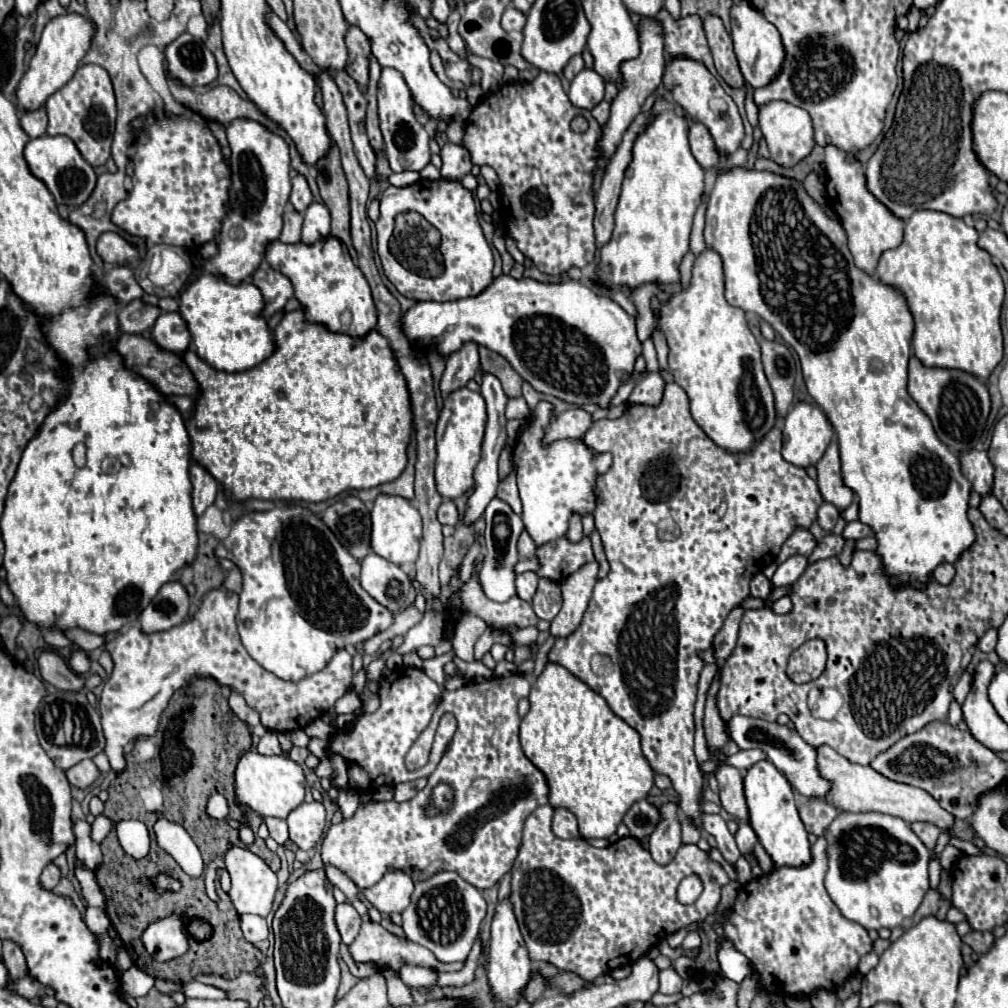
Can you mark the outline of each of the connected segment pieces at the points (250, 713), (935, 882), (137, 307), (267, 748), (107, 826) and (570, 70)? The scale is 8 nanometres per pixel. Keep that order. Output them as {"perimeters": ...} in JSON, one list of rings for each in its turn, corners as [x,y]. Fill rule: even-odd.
{"perimeters":[[[[233,693],[233,695],[229,697],[229,707],[231,707],[231,711],[233,711],[239,719],[243,719],[243,721],[249,725],[249,729],[253,729],[255,725],[259,725],[259,715],[257,715],[251,707],[247,707],[247,703],[245,703],[245,699],[243,699],[241,695]]],[[[937,858],[930,859],[928,870],[929,870],[930,887],[937,888],[940,883],[941,874],[944,871]]],[[[135,299],[129,305],[119,309],[119,315],[117,315],[119,331],[131,333],[131,335],[141,335],[153,327],[153,323],[159,315],[161,315],[161,311],[157,307],[143,305],[139,299]]],[[[267,731],[267,733],[261,737],[261,741],[259,741],[259,745],[255,747],[255,751],[257,751],[259,755],[279,755],[279,753],[281,753],[281,747],[279,747],[279,741],[277,741],[275,731]]],[[[99,815],[92,823],[91,839],[95,839],[95,843],[101,843],[111,831],[111,827],[113,827],[113,821],[109,821],[105,815]]],[[[575,55],[569,63],[567,63],[567,67],[563,69],[563,75],[571,81],[579,71],[583,71],[583,67],[585,67],[585,63],[583,63],[583,57],[581,55]]]]}

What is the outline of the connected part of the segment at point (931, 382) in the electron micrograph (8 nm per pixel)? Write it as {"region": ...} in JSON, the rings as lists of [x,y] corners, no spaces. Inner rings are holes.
{"region":[[[919,359],[909,361],[909,395],[931,419],[937,437],[955,453],[971,451],[981,439],[987,417],[991,413],[991,399],[983,381],[969,373],[955,369],[923,367]]]}

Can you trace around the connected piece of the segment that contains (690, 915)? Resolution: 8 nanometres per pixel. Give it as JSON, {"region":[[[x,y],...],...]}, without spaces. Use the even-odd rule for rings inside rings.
{"region":[[[541,805],[541,807],[537,807],[537,809],[527,817],[525,827],[523,827],[523,843],[521,843],[521,847],[519,847],[517,861],[515,861],[515,865],[513,865],[513,869],[511,869],[511,897],[509,897],[509,899],[511,899],[511,905],[513,905],[515,917],[517,917],[517,921],[519,921],[519,929],[521,929],[523,941],[525,941],[525,945],[527,945],[527,949],[529,949],[529,957],[531,957],[533,961],[547,961],[547,963],[557,965],[559,969],[573,971],[573,973],[581,975],[581,977],[587,979],[587,981],[597,979],[599,975],[611,973],[613,969],[629,967],[631,963],[635,963],[635,959],[641,959],[643,955],[647,955],[653,945],[657,947],[659,941],[665,939],[667,935],[673,935],[675,931],[679,931],[679,929],[683,929],[683,927],[687,927],[687,925],[691,925],[691,923],[697,923],[697,921],[705,919],[707,915],[711,915],[711,913],[715,911],[717,903],[719,903],[721,887],[729,883],[729,877],[727,877],[725,869],[723,869],[719,863],[709,861],[707,853],[701,851],[697,845],[681,845],[679,851],[677,851],[677,855],[675,855],[675,859],[673,859],[671,863],[667,863],[665,867],[661,867],[661,865],[657,865],[657,863],[651,859],[649,851],[643,849],[641,843],[639,843],[637,839],[633,839],[633,837],[625,837],[625,839],[619,839],[619,841],[611,843],[611,845],[605,847],[605,849],[597,849],[597,847],[589,845],[585,839],[559,839],[559,837],[555,837],[555,835],[551,833],[551,819],[553,819],[553,807],[551,807],[551,805]],[[691,873],[695,873],[695,875],[701,877],[705,889],[703,889],[703,893],[699,895],[699,899],[697,899],[693,905],[681,905],[681,903],[677,901],[677,885],[681,883],[683,877],[687,877],[687,875],[691,875]]]}

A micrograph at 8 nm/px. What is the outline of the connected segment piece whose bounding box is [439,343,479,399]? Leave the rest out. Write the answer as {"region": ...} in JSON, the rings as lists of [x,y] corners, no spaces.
{"region":[[[465,343],[463,349],[459,349],[457,353],[451,353],[447,357],[447,369],[445,369],[441,383],[439,383],[441,397],[447,399],[453,391],[457,391],[459,387],[465,387],[473,379],[477,369],[479,369],[477,345]]]}

